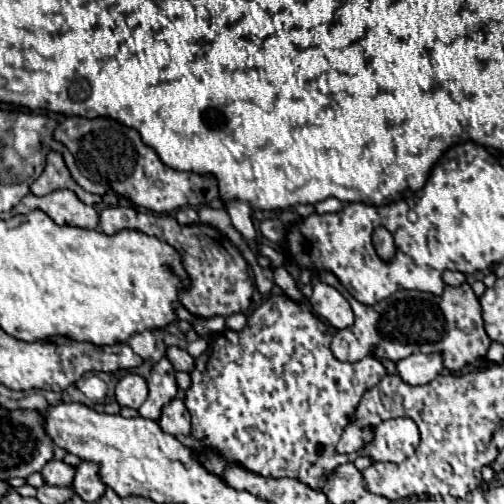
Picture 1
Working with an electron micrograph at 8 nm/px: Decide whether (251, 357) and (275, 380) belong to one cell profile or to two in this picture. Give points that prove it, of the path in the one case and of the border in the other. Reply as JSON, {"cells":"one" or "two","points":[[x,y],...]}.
{"cells":"one","points":[[254,373]]}

